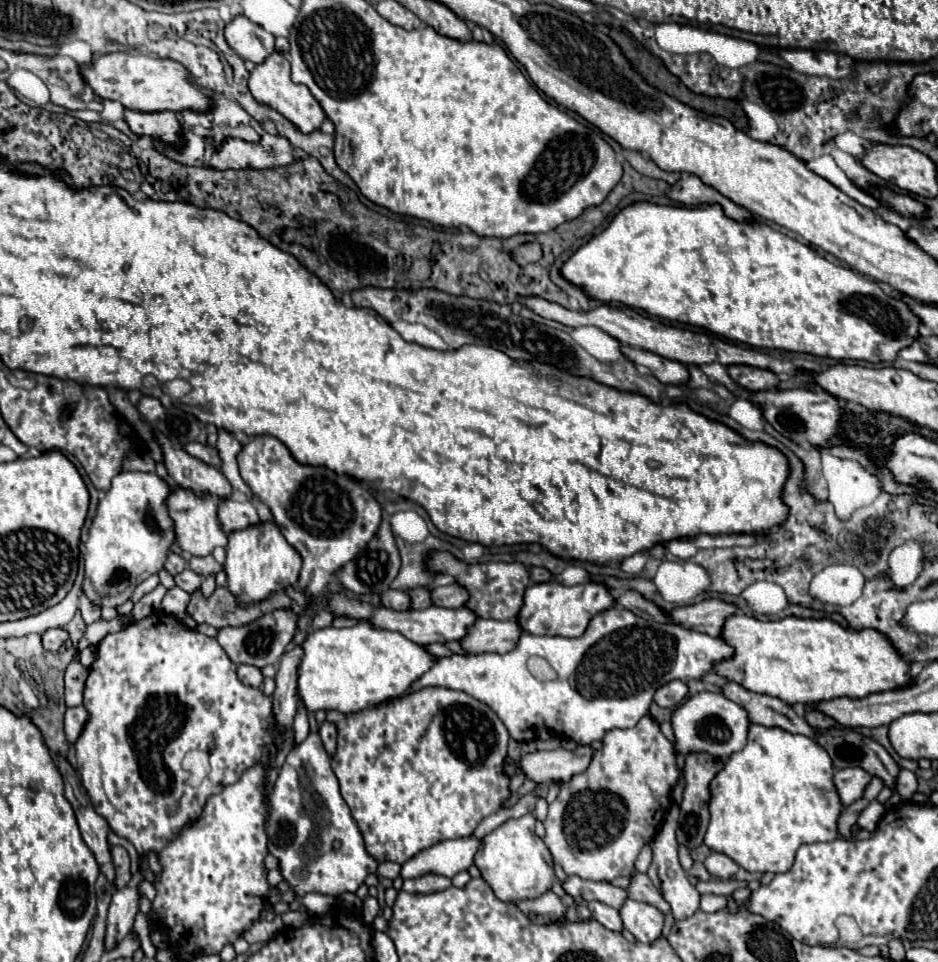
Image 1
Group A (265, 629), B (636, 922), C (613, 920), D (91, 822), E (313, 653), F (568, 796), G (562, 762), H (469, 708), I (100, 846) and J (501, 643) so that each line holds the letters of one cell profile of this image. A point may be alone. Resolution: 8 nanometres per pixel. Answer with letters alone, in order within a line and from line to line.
A
B
C
D I
E
F
G
H
J

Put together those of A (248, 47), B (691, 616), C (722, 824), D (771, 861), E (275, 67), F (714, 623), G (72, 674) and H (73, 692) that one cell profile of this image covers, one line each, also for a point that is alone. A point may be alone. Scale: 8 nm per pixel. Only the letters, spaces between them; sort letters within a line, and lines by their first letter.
A
B F
C D
E
G H

